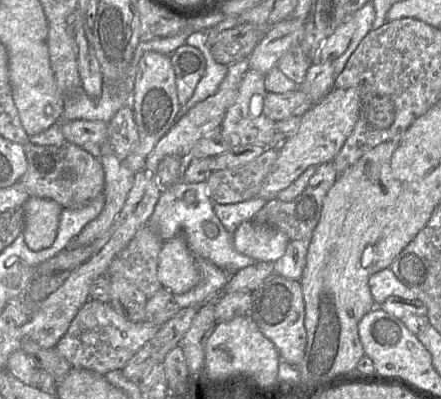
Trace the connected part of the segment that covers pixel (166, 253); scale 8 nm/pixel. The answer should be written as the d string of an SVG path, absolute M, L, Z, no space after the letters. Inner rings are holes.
M183 234L165 241L158 257L157 270L157 276L162 286L175 295L186 293L194 288L201 281L201 275L196 266L197 259L198 257L188 248Z

